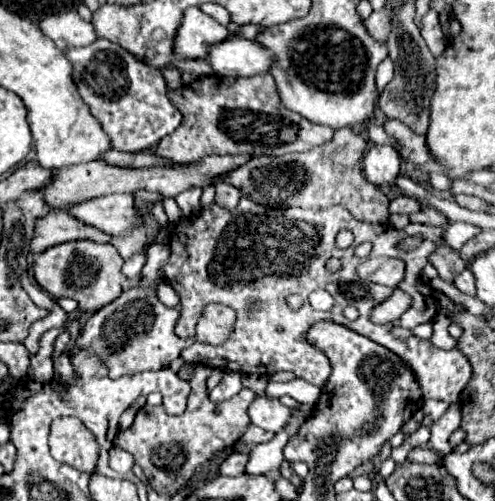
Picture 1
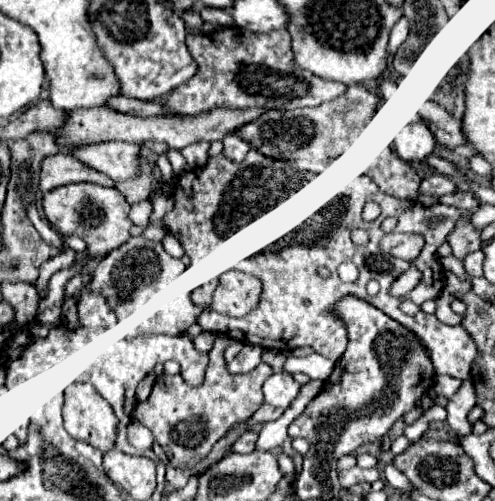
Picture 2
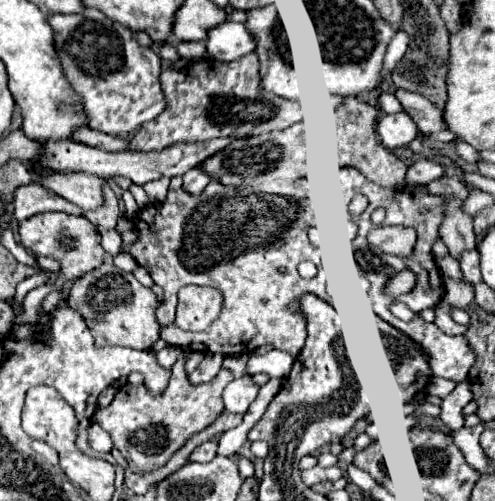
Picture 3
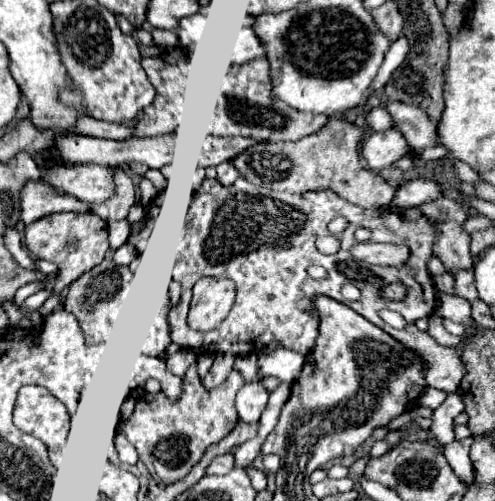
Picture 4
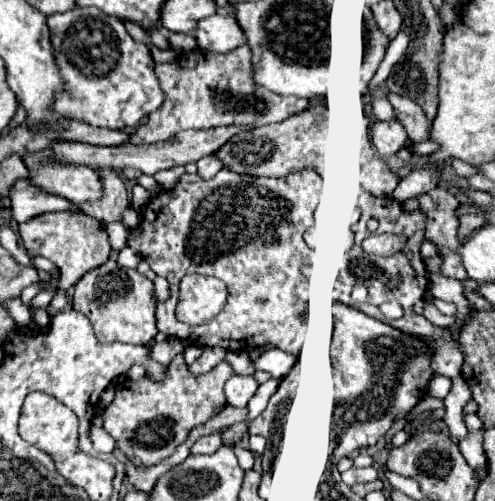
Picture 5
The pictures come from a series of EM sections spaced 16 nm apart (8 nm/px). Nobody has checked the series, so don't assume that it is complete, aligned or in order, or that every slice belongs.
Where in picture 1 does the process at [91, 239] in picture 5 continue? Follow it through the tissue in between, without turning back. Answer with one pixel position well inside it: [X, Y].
[92, 274]

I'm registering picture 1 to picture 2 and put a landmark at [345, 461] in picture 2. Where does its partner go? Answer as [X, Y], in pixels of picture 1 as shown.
[342, 484]

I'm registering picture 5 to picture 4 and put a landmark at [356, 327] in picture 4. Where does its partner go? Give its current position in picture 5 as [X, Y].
[364, 327]

